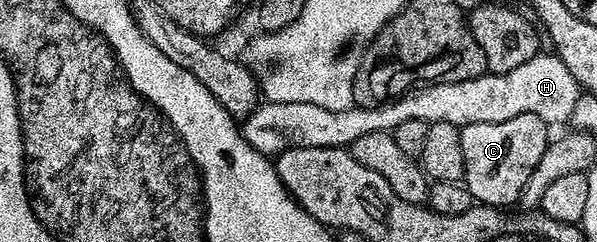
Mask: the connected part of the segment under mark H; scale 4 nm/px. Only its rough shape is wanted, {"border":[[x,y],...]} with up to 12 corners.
{"border":[[555,52],[514,72],[342,112],[264,100],[245,140],[275,156],[348,148],[406,120],[462,127],[572,118],[581,86]]}

